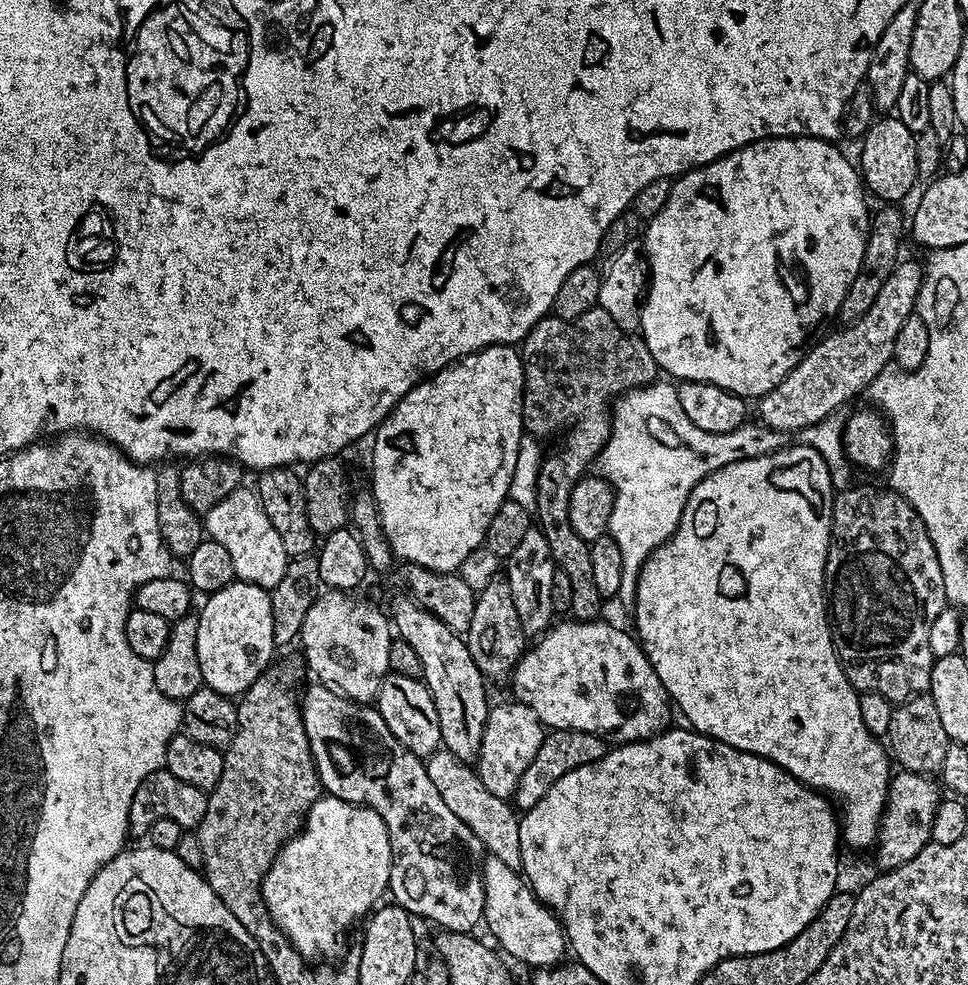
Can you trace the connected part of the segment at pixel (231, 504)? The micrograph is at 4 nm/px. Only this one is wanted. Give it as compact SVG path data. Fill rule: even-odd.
M242 486L234 490L234 494L222 498L203 521L207 539L218 542L230 553L237 581L269 590L282 582L290 557L286 554L286 546L282 546L282 538L278 538L278 530L274 530L270 518L266 518L266 510L262 510L260 499L251 487Z

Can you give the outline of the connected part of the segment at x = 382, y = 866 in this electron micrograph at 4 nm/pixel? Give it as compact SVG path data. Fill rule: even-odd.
M325 795L312 805L308 815L299 831L285 844L282 851L276 856L276 861L270 866L270 870L264 876L264 885L260 888L260 893L264 896L264 905L268 907L268 913L272 916L272 921L280 927L286 934L288 941L296 947L298 954L309 962L336 962L343 957L346 951L346 939L344 935L355 926L356 920L363 921L377 907L380 895L388 892L388 879L390 878L390 866L392 865L392 847L390 846L390 834L386 830L386 822L374 810L363 808L360 804L351 804L345 800L340 800L336 796Z

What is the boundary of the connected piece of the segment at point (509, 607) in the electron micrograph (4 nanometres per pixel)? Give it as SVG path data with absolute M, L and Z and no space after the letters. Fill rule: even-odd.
M498 574L492 579L490 586L486 586L486 590L476 593L474 618L470 618L470 630L466 639L470 658L474 658L474 666L478 666L485 681L511 681L512 672L526 651L526 637L522 630L522 622L518 622L514 594L510 594L510 586L503 575Z

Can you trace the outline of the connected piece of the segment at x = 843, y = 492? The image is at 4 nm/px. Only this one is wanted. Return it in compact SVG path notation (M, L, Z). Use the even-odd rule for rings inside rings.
M844 486L835 493L832 501L832 537L828 543L828 557L824 567L824 598L828 605L828 618L832 625L832 641L840 659L842 670L846 678L857 692L882 694L893 706L905 704L915 696L922 696L928 692L932 661L934 659L930 648L930 628L938 614L943 612L948 604L946 586L942 582L942 566L938 562L938 554L934 550L934 542L930 542L930 534L922 522L920 515L910 506L906 498L902 498L891 487L884 488L852 488Z

